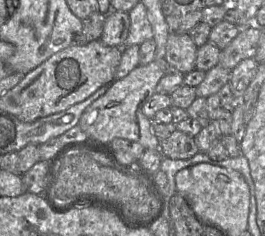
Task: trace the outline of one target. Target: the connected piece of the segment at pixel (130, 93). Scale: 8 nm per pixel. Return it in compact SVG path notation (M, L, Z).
M165 58L154 60L147 65L138 65L119 80L113 80L106 92L89 105L79 119L78 125L87 134L87 140L111 144L113 139L122 138L138 142L145 149L159 149L160 140L153 132L153 121L143 114L142 106L155 93L167 67Z

